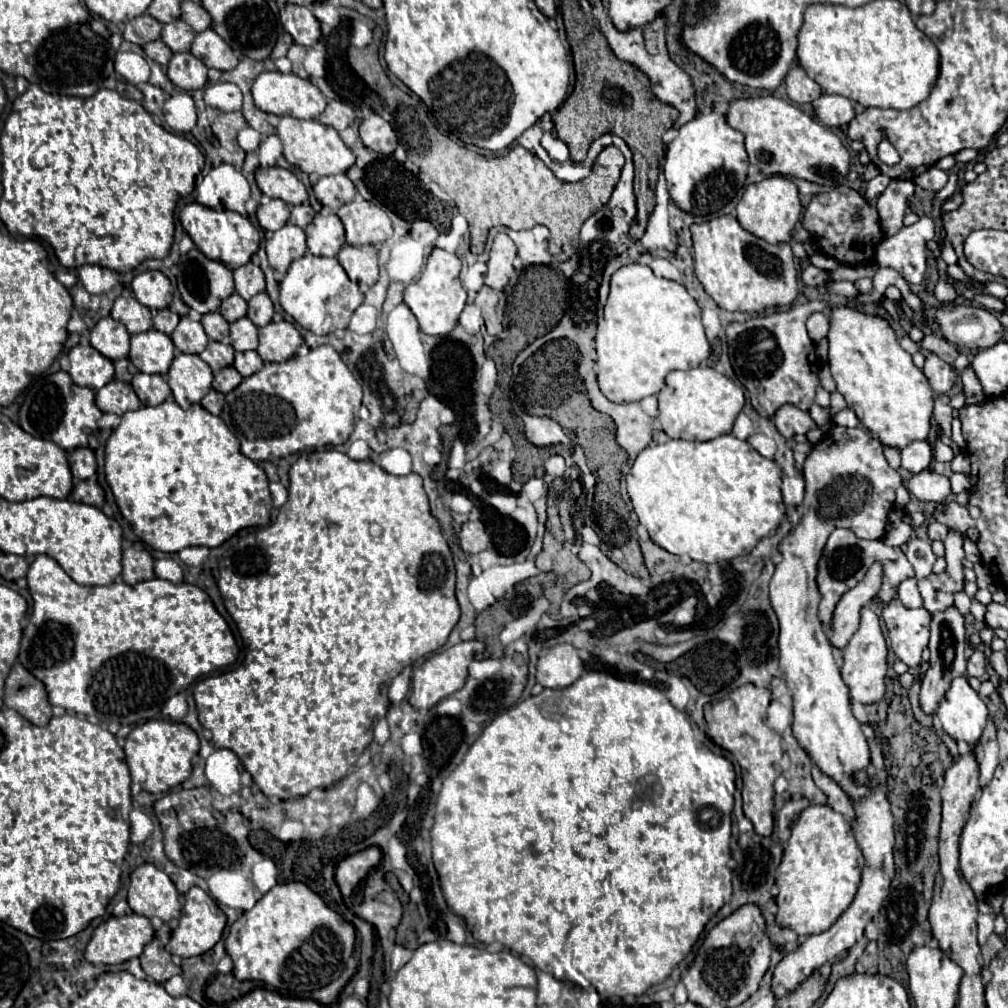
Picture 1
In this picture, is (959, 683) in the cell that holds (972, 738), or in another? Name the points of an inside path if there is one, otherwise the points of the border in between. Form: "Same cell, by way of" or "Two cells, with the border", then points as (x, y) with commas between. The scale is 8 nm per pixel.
Same cell, by way of (966, 723)

